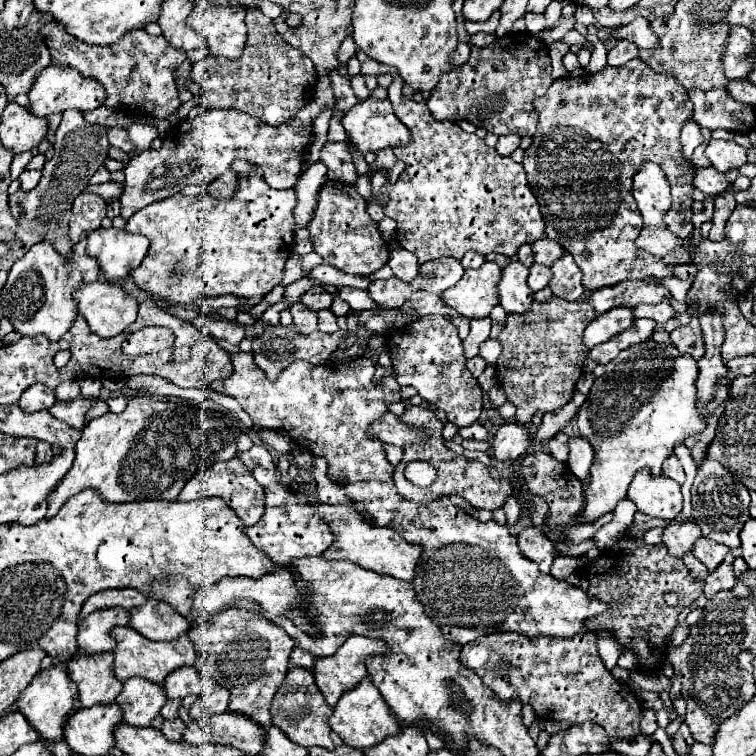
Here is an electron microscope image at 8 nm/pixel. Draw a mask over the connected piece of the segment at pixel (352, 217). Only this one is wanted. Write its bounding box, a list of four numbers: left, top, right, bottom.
[306,182,388,272]

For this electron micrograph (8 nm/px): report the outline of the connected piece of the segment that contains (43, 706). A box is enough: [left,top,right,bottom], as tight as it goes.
[16,666,80,742]

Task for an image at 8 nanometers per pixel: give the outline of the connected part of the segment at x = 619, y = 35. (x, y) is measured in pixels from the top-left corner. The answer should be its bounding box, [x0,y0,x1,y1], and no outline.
[612,18,656,48]

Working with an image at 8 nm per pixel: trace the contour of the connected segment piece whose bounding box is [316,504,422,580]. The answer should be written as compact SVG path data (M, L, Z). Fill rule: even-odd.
M318 504L316 508L328 524L332 524L332 532L336 532L336 544L324 552L324 558L332 560L350 560L366 570L372 570L376 574L388 574L392 578L400 580L414 580L416 576L416 566L422 556L422 546L420 544L410 544L406 542L398 532L392 528L380 528L380 526L368 526L362 516L358 516L356 510L350 506L328 506L328 504Z

